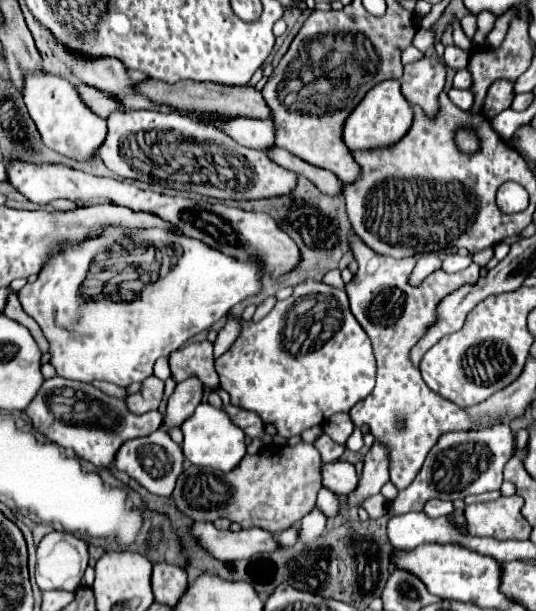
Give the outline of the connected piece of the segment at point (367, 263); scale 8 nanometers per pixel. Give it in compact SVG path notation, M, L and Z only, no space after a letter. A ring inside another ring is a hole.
M349 233L349 249L353 251L353 257L359 263L359 271L353 281L345 285L345 291L349 295L355 319L373 343L377 359L377 385L367 399L357 403L349 411L349 417L357 429L365 425L367 431L375 437L375 441L387 449L391 483L399 489L411 485L427 453L443 433L471 431L475 427L475 419L471 419L465 409L429 391L419 373L419 367L411 363L409 353L415 343L427 333L427 329L435 325L439 301L463 285L477 283L479 265L473 263L467 269L451 275L439 269L429 275L423 285L411 287L407 279L415 267L413 257L393 259L379 255L371 247L367 247L355 233ZM399 415L403 415L405 421L403 429L395 427L395 419L399 419Z

